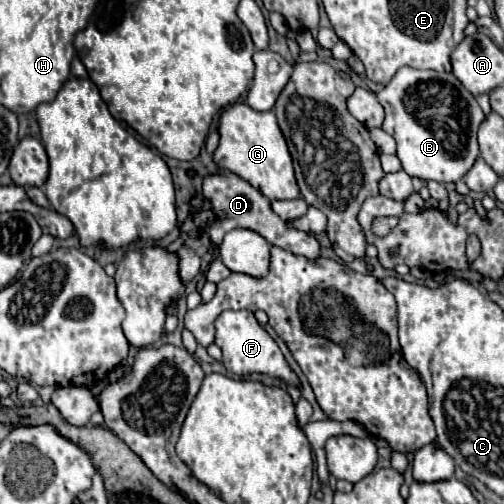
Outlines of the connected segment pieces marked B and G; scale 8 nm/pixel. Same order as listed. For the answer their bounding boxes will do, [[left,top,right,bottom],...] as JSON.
[[377,67,485,183],[213,103,299,199]]

